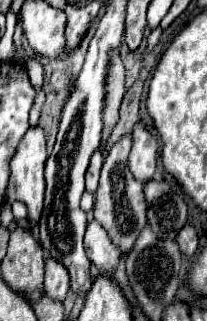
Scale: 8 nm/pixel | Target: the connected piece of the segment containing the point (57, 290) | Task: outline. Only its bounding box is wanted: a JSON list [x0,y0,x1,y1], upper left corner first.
[44,257,70,301]

